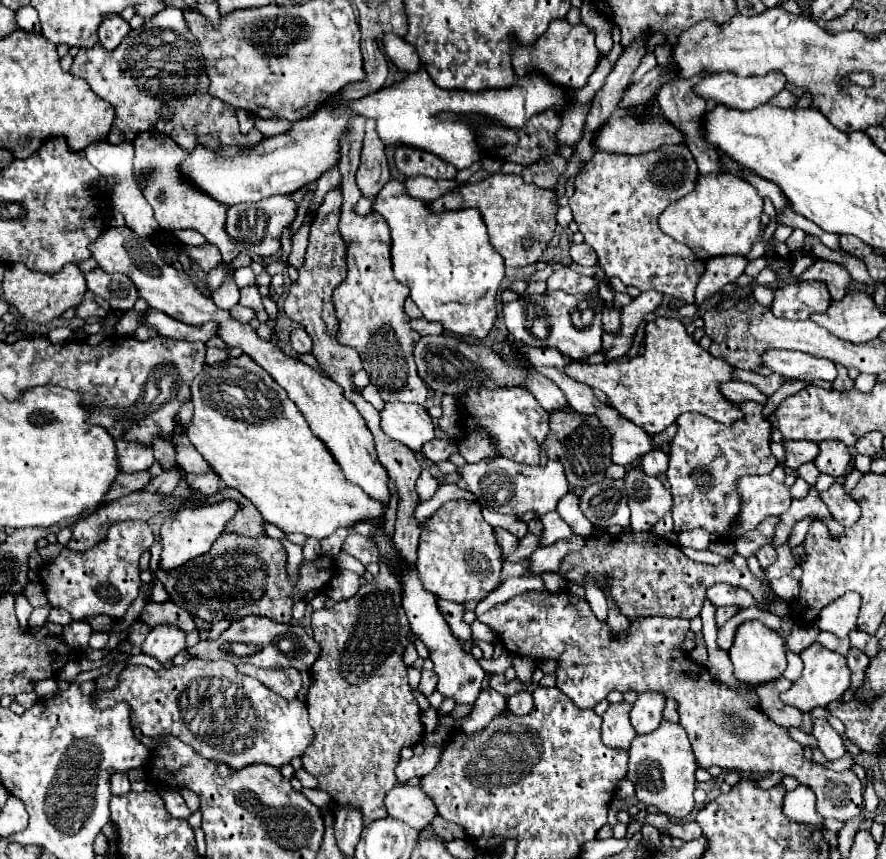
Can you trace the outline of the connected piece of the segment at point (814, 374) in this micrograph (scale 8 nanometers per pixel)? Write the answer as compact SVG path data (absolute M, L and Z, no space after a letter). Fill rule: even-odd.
M772 350L762 356L762 362L776 374L800 378L806 382L812 380L828 380L834 382L838 370L836 364L824 358L808 356L804 352L792 352L792 350Z

